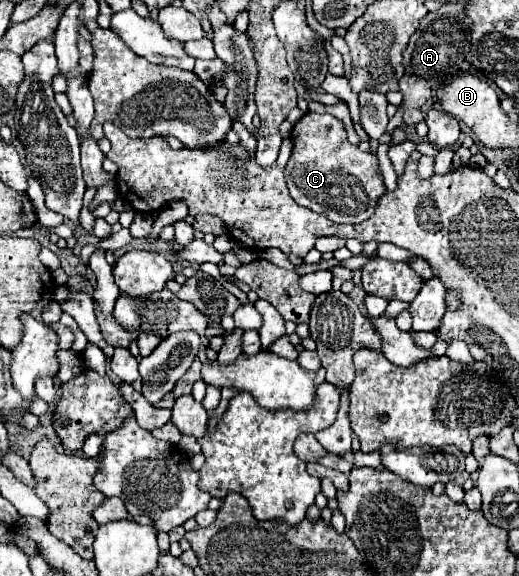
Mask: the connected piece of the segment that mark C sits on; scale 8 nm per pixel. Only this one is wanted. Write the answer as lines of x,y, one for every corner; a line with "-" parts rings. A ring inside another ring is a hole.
306,113
292,129
292,141
294,149
286,163
286,185
290,189
290,195
296,199
296,203
326,215
334,223
362,223
372,217
376,209
376,201
380,195
384,195
386,187
382,181
382,173
378,167
378,157
372,153
364,153
358,147
350,145
346,139
346,129
340,119
334,115
318,115
318,113

